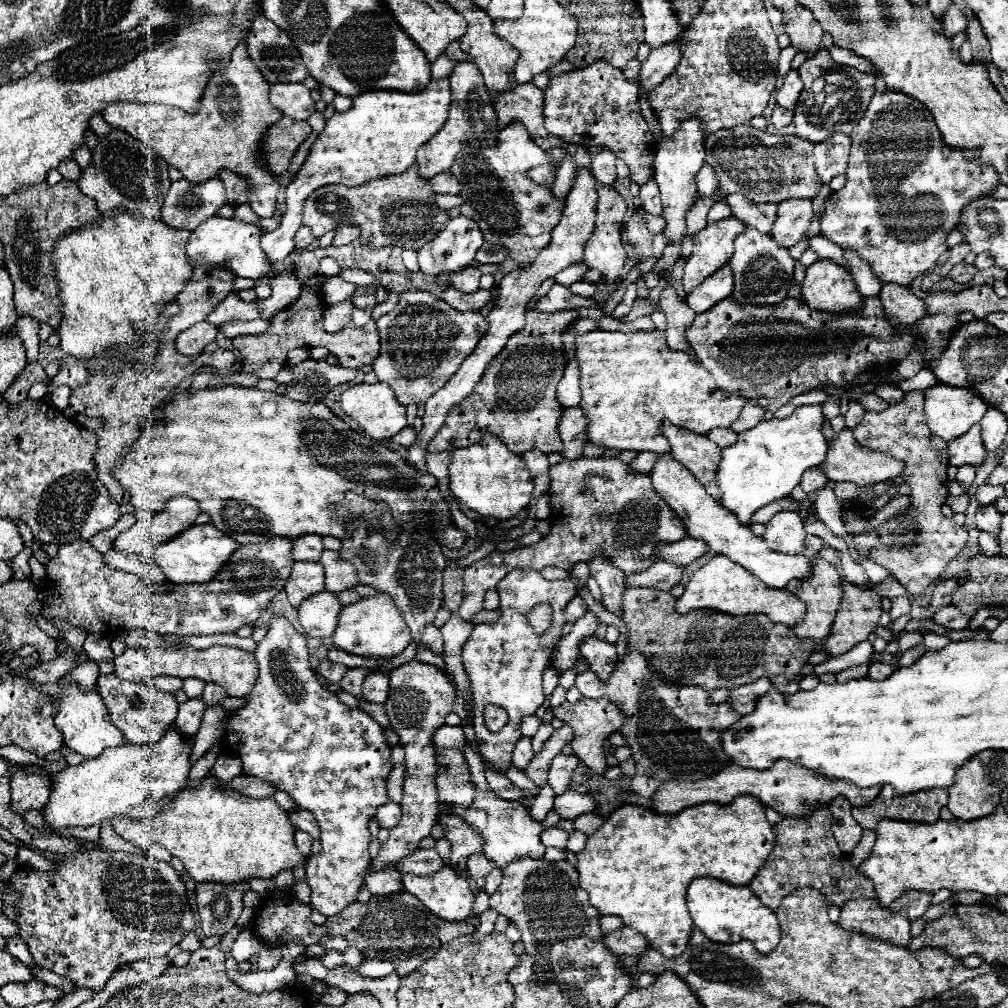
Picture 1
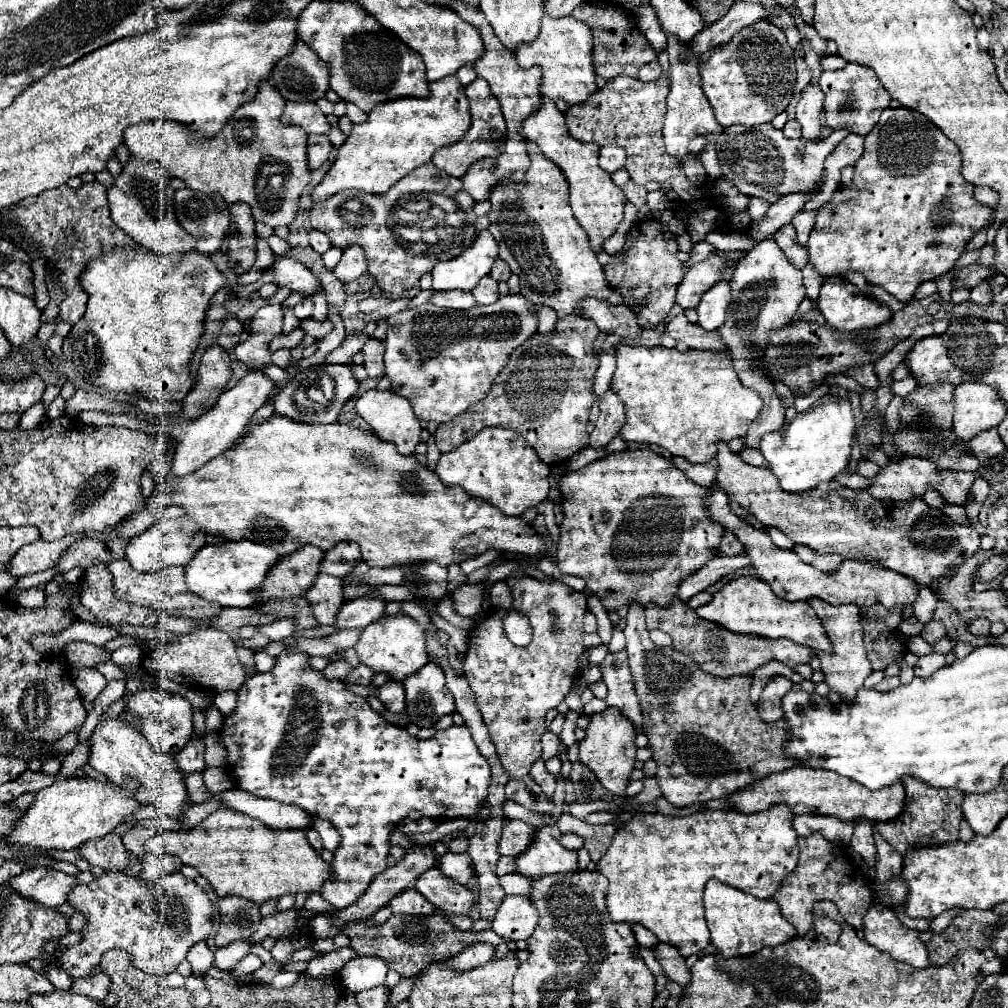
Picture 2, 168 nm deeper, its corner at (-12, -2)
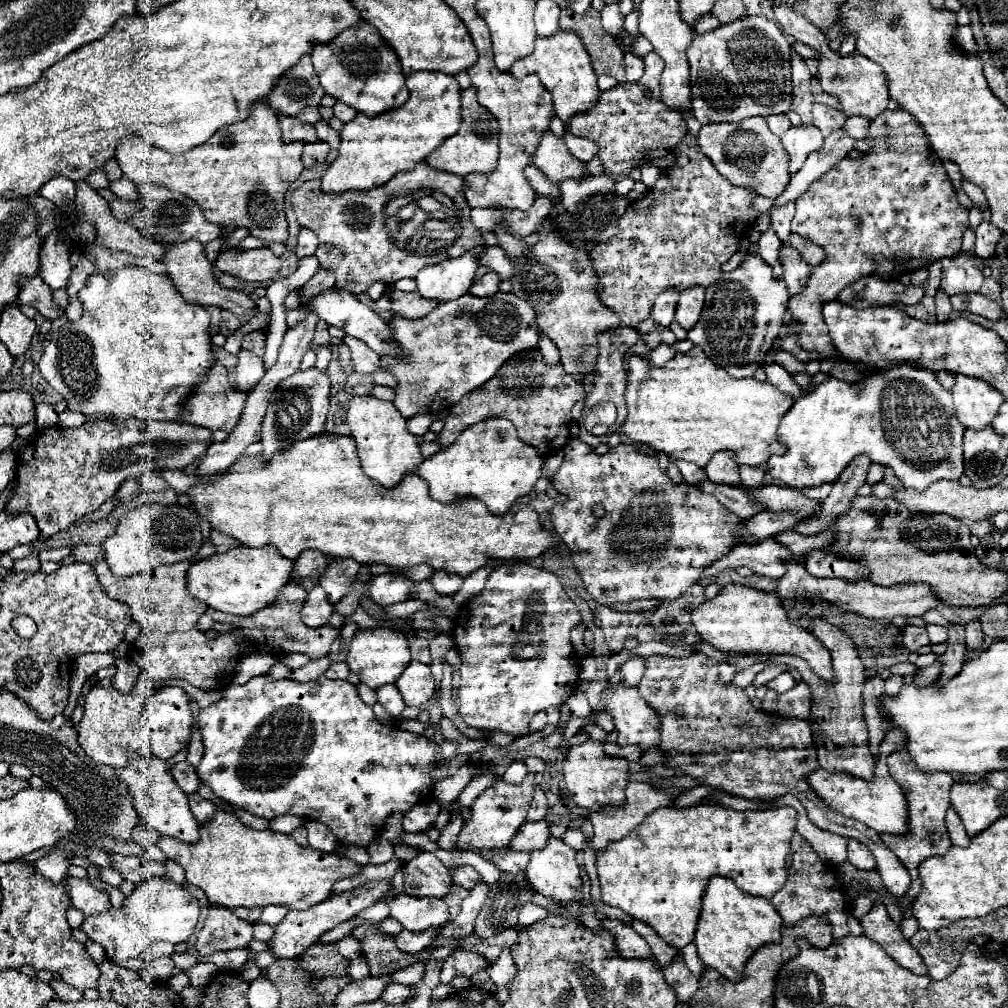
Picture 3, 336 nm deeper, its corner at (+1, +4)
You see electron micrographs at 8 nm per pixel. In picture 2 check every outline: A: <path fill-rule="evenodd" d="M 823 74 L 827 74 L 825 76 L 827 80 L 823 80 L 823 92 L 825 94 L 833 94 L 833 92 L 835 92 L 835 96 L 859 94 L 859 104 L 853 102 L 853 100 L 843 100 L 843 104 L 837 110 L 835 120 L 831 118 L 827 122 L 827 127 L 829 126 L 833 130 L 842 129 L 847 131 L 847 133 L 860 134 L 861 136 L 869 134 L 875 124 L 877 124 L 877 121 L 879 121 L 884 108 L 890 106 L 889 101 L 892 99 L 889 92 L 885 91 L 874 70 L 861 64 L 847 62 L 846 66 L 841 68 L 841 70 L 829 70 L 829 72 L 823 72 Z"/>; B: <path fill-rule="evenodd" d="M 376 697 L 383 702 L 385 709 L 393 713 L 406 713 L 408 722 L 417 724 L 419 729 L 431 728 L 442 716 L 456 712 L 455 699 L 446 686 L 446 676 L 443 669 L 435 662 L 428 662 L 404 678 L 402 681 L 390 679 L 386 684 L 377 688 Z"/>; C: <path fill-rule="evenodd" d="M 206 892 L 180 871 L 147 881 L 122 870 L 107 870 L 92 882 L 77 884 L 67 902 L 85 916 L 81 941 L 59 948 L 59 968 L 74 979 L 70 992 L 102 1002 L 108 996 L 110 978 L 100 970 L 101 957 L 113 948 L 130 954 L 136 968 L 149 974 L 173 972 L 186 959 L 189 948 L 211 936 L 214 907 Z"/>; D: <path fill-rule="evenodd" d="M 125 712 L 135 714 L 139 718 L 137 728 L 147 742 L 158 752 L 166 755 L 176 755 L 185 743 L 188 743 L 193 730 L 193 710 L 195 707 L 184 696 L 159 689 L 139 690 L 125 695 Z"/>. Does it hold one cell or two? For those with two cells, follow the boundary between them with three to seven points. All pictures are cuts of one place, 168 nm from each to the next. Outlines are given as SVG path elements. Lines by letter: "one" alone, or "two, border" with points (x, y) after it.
A: one
B: two, border (402, 681), (405, 703), (404, 712)
C: two, border (98, 968), (92, 975), (74, 979)
D: one

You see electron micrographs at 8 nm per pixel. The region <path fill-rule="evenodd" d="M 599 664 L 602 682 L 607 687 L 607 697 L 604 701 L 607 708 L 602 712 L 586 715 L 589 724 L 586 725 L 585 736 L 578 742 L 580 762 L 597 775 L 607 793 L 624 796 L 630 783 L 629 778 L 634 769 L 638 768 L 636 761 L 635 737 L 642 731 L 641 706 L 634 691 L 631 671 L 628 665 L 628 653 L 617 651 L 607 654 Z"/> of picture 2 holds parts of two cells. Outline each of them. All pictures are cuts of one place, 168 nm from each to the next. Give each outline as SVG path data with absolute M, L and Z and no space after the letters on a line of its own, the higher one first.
M617 651L607 654L599 664L602 682L607 687L607 697L604 701L607 707L618 708L622 715L627 716L639 732L642 731L641 706L634 691L631 671L628 665L628 653Z
M607 707L602 712L586 717L589 718L589 724L584 728L585 736L578 742L580 762L597 775L607 793L624 796L630 783L629 778L634 769L638 768L635 737L639 731L635 729L633 722L615 707Z

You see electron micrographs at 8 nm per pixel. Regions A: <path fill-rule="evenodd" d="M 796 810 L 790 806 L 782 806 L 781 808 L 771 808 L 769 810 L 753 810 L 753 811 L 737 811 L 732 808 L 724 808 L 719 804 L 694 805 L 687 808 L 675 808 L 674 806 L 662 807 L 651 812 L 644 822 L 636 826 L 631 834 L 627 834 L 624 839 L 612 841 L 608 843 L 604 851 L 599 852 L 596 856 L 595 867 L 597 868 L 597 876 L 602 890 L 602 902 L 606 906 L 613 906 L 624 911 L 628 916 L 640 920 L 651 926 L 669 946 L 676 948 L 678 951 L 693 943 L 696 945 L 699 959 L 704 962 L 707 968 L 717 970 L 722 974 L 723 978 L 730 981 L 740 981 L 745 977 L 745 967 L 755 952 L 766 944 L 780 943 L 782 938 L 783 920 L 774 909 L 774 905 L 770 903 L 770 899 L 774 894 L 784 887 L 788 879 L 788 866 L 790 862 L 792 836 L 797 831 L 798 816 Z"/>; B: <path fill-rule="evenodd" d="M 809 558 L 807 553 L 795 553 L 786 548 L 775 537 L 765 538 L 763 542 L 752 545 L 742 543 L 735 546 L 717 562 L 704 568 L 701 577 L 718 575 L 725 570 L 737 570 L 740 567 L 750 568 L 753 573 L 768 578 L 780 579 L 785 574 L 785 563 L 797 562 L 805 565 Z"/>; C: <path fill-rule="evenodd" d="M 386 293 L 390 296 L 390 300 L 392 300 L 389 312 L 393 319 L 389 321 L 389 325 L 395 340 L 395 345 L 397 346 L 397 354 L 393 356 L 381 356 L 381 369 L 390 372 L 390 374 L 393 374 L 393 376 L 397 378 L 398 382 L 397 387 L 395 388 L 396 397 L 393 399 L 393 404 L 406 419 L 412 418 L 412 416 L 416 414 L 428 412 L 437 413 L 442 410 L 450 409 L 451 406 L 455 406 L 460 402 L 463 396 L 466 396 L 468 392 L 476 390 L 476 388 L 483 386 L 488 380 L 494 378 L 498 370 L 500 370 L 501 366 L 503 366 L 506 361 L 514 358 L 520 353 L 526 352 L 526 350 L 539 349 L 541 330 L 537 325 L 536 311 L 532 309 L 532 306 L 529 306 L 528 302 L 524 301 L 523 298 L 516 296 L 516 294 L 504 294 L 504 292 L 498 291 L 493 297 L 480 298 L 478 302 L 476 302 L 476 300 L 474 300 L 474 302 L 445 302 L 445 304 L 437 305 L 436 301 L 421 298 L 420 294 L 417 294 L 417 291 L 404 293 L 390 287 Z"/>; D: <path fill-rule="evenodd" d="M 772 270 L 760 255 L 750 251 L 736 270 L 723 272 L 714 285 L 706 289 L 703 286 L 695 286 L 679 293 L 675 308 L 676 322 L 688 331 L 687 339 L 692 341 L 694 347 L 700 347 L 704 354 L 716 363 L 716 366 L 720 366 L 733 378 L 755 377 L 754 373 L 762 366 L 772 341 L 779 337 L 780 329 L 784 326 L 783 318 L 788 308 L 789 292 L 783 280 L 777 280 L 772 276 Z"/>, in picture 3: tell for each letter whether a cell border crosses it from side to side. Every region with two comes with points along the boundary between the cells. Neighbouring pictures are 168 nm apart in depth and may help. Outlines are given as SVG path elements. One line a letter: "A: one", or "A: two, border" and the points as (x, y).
A: two, border (769, 899), (750, 894), (727, 877), (714, 875), (707, 882), (702, 894), (693, 941)
B: one
C: two, border (437, 306), (418, 319), (393, 317)
D: two, border (706, 289), (700, 315), (689, 331)

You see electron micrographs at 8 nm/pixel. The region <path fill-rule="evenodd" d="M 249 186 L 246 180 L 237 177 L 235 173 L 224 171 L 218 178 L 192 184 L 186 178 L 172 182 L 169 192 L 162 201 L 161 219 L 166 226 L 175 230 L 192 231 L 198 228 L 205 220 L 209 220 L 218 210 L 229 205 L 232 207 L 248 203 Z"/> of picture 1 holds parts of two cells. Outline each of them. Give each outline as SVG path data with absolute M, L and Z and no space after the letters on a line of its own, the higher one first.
M230 171L220 173L219 179L223 182L227 205L236 207L239 204L248 203L249 186L246 180L237 177L235 173L230 173Z
M186 178L172 182L162 201L161 219L175 230L192 231L227 205L221 179L192 184Z

